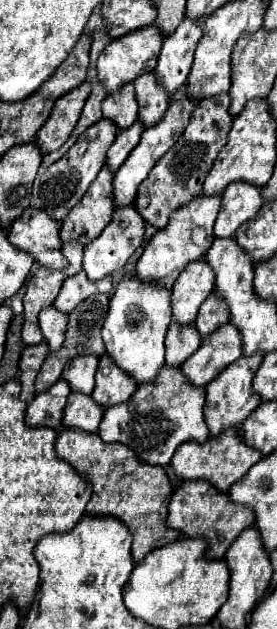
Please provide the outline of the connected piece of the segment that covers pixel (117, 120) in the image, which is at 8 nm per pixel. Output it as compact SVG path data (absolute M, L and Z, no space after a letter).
M125 85L119 91L113 91L103 101L103 117L113 121L117 129L127 129L137 119L137 101L133 93L133 85Z

